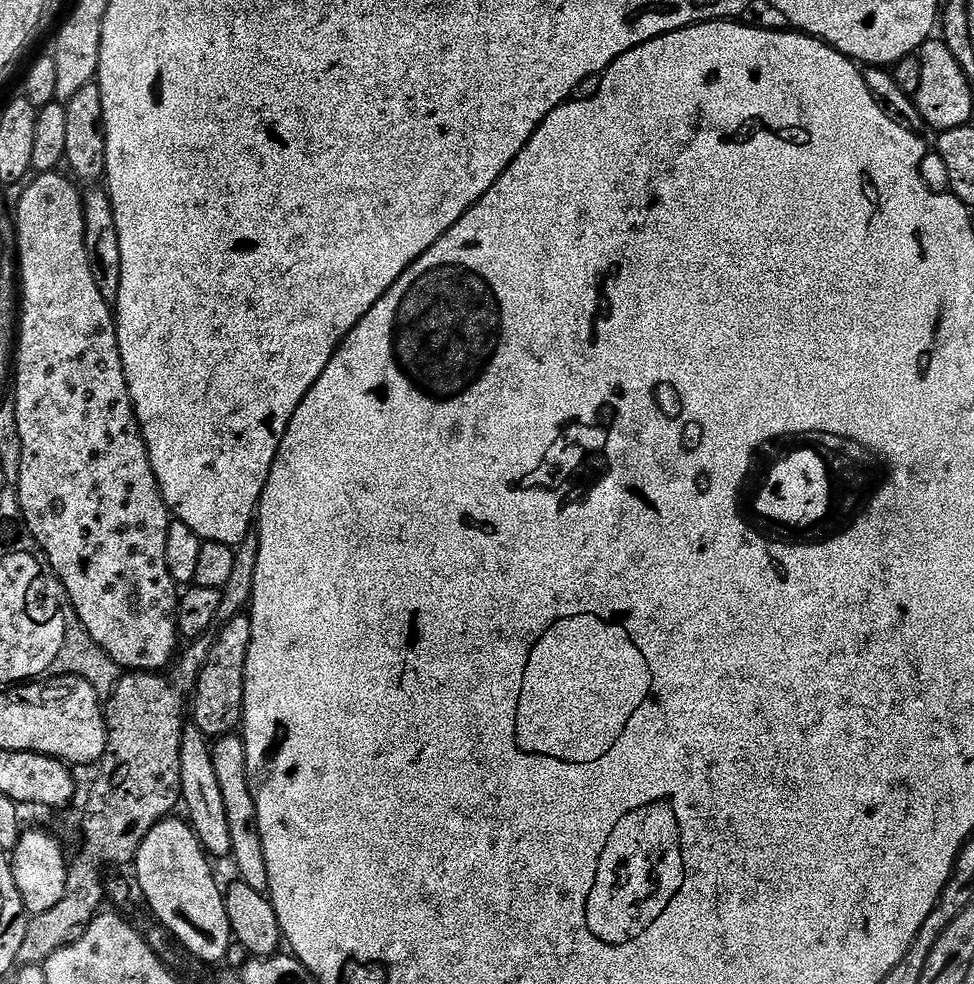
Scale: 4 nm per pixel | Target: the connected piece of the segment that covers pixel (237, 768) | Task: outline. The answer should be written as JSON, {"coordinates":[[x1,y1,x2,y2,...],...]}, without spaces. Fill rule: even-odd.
{"coordinates":[[229,734,219,737,212,750,214,770,218,770,218,782,222,782,222,798,226,798,226,810,230,818,231,859,236,860,236,868,241,881,256,882,266,870,266,854,262,850,262,834,258,830,258,818,254,798,248,785,246,770,246,746,239,735],[252,856,256,859,256,868,252,865]]}

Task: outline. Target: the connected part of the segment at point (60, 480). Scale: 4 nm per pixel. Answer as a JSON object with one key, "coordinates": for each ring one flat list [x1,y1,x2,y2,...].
{"coordinates":[[55,170,37,175,34,178,36,180,29,179,28,189,21,194,20,201,16,204,16,218,14,214,14,228,21,234,21,244,17,246,16,251,18,283,22,293,22,313,18,320,18,347,14,352,14,384,16,380,14,403,18,418,18,438,22,438,22,466,16,483,16,495,20,498,19,515,22,517,22,524,24,520,25,526,28,527,29,534,36,539,37,546,44,551,43,559,47,567,62,582,71,611,72,608,76,611,75,619,88,631,90,638,94,638,94,642,98,642,98,646,102,646,102,650,106,650,106,654,110,654,110,658,114,658,114,662,122,670,160,672,173,663,178,652,178,647,176,648,178,585,170,578,170,570,166,566,166,534,170,513,164,496,160,493,140,425,136,422,136,411,132,409,132,399,128,393,128,383,124,377,122,358,118,350,114,312,102,298,98,285,94,283,94,274,90,270,84,233,82,192,59,174,60,172]]}

